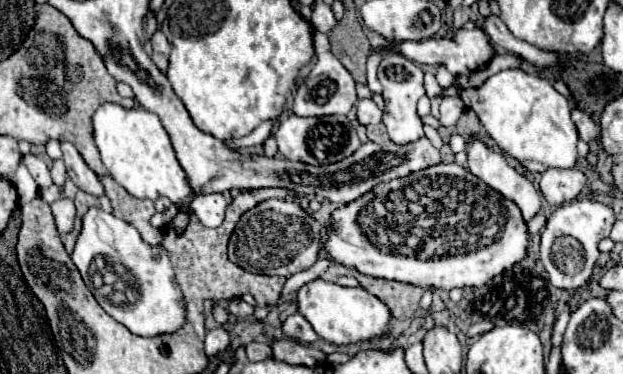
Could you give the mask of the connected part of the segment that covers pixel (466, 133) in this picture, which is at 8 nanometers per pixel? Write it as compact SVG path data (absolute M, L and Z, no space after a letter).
M468 108L454 126L448 126L448 128L440 126L438 132L440 132L440 136L442 136L444 142L448 142L452 134L460 134L460 136L464 136L464 138L468 140L468 138L472 138L472 136L478 136L478 132L480 132L480 122L478 122L478 116L474 114L474 110Z

